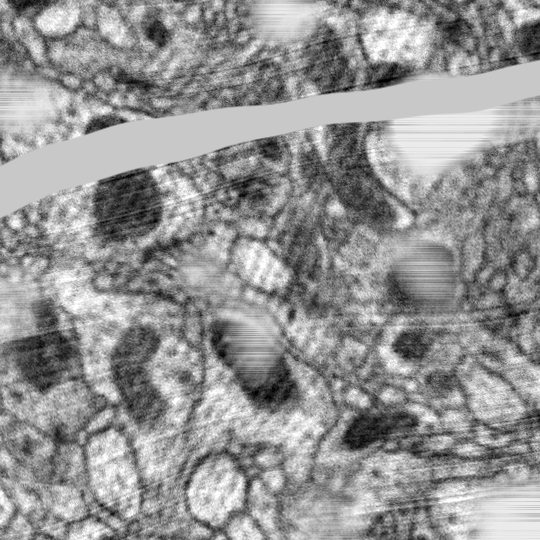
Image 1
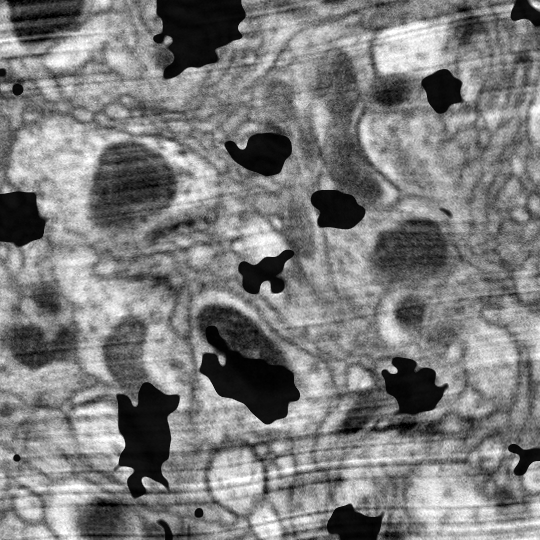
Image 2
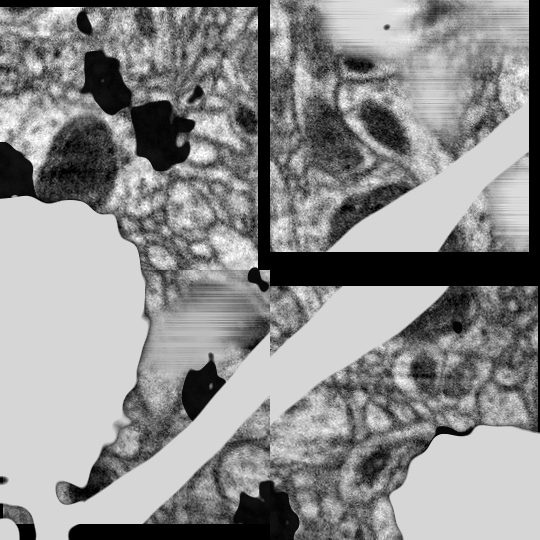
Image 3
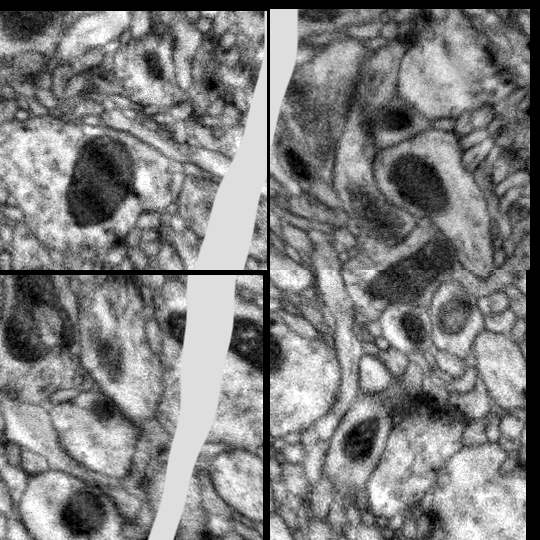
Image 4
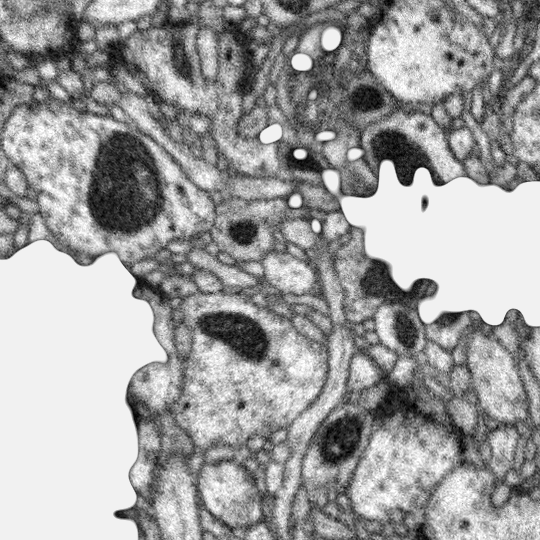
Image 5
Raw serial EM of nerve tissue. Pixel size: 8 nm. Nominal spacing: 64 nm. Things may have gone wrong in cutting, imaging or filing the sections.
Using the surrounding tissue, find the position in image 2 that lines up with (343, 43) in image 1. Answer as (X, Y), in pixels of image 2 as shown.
(353, 61)

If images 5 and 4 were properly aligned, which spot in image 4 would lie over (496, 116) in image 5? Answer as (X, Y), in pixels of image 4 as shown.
(524, 129)

